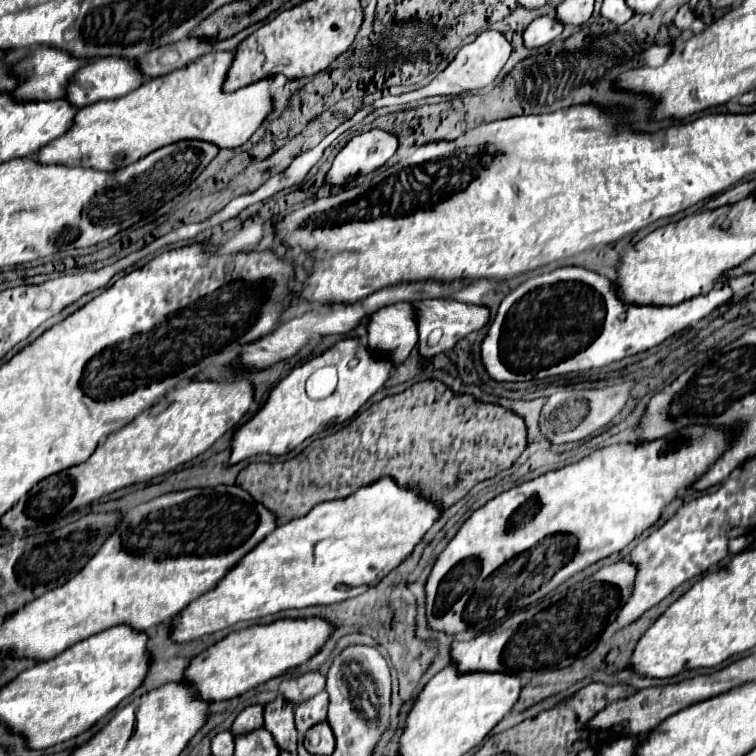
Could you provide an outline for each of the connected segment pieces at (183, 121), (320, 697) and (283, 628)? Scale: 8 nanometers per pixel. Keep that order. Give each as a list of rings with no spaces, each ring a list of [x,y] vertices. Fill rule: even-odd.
[[[209,52],[203,56],[203,60],[197,60],[185,68],[149,78],[141,88],[129,92],[127,96],[117,100],[101,100],[81,108],[73,128],[69,128],[65,136],[59,136],[41,148],[37,160],[47,164],[117,170],[161,146],[179,140],[205,140],[217,144],[219,148],[237,148],[245,144],[273,112],[273,78],[263,78],[235,92],[225,92],[223,84],[233,58],[235,52]]]
[[[319,692],[317,696],[301,702],[295,708],[295,726],[299,736],[305,736],[309,728],[313,728],[319,722],[327,720],[327,708],[329,708],[329,694]]]
[[[319,616],[279,618],[271,624],[237,630],[219,640],[215,646],[197,654],[185,672],[185,680],[197,682],[201,696],[209,696],[211,700],[233,698],[311,660],[333,632],[335,624]]]

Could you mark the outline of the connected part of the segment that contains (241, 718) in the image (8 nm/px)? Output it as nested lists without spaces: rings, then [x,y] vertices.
[[[249,706],[245,708],[233,722],[233,728],[231,732],[235,736],[241,736],[241,734],[247,734],[247,732],[253,732],[257,728],[263,726],[263,706]]]

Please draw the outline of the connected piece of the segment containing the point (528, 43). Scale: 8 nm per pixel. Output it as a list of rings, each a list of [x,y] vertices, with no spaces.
[[[553,14],[535,18],[525,30],[523,30],[523,44],[525,48],[539,48],[555,40],[563,32],[563,26],[553,20]]]

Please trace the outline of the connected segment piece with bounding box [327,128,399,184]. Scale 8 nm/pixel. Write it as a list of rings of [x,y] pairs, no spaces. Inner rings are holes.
[[[373,128],[353,136],[337,154],[327,178],[331,184],[345,184],[347,178],[371,174],[381,168],[399,148],[399,138],[387,130]]]

